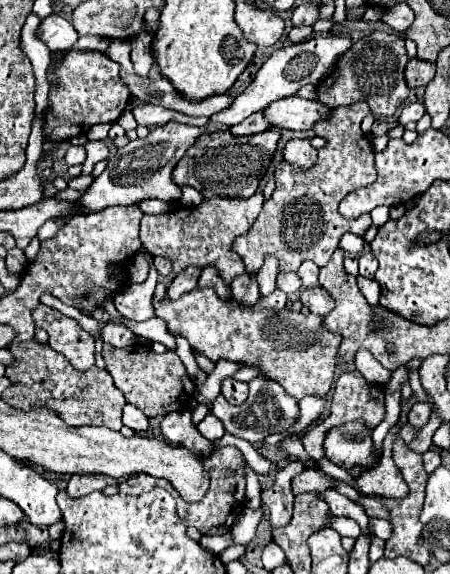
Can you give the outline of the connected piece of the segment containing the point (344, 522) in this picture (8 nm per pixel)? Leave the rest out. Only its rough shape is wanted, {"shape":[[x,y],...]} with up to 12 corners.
{"shape":[[333,518],[331,526],[341,536],[357,538],[361,528],[355,520]]}

